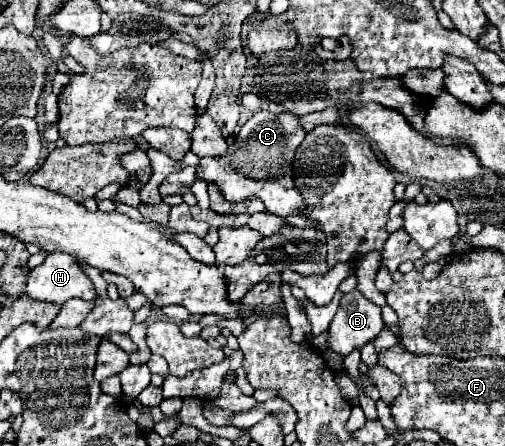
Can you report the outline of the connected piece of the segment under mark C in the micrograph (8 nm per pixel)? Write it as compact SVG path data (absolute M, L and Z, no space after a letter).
M261 110L253 114L237 134L237 142L229 146L229 158L217 160L217 176L215 176L215 158L201 158L197 166L197 176L205 182L215 182L223 192L223 198L229 202L241 202L247 198L263 200L265 208L277 216L293 216L301 214L305 200L295 186L293 178L293 156L297 146L307 136L307 130L301 128L301 116L293 112L273 114L269 110Z

